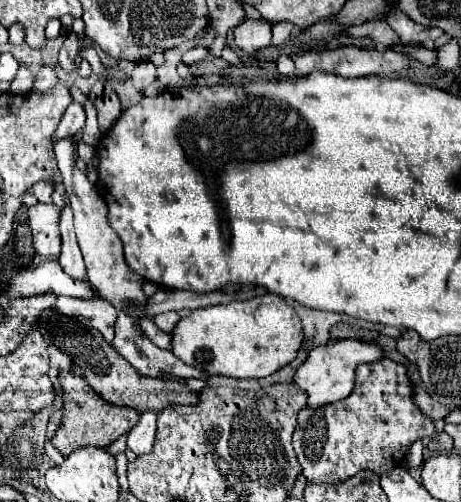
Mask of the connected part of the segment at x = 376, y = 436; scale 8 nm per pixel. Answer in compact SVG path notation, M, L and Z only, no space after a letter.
M382 358L374 364L362 364L356 370L356 388L352 394L334 404L318 408L302 408L298 414L298 426L294 430L294 452L302 466L302 474L312 482L340 482L360 470L374 470L376 474L386 474L388 470L404 464L408 446L418 438L434 434L434 420L424 416L414 402L414 386L404 364Z

